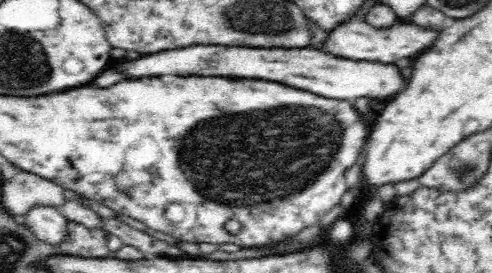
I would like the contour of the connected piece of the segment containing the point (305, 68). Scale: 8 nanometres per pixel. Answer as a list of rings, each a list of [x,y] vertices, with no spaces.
[[[197,45],[179,51],[153,53],[139,61],[119,63],[131,77],[147,75],[217,75],[217,77],[243,77],[243,79],[265,79],[283,83],[295,89],[309,91],[319,97],[329,99],[373,99],[387,101],[401,93],[407,85],[407,77],[397,65],[373,63],[373,61],[349,61],[333,53],[319,49],[239,49],[239,47],[221,47],[221,45]]]

